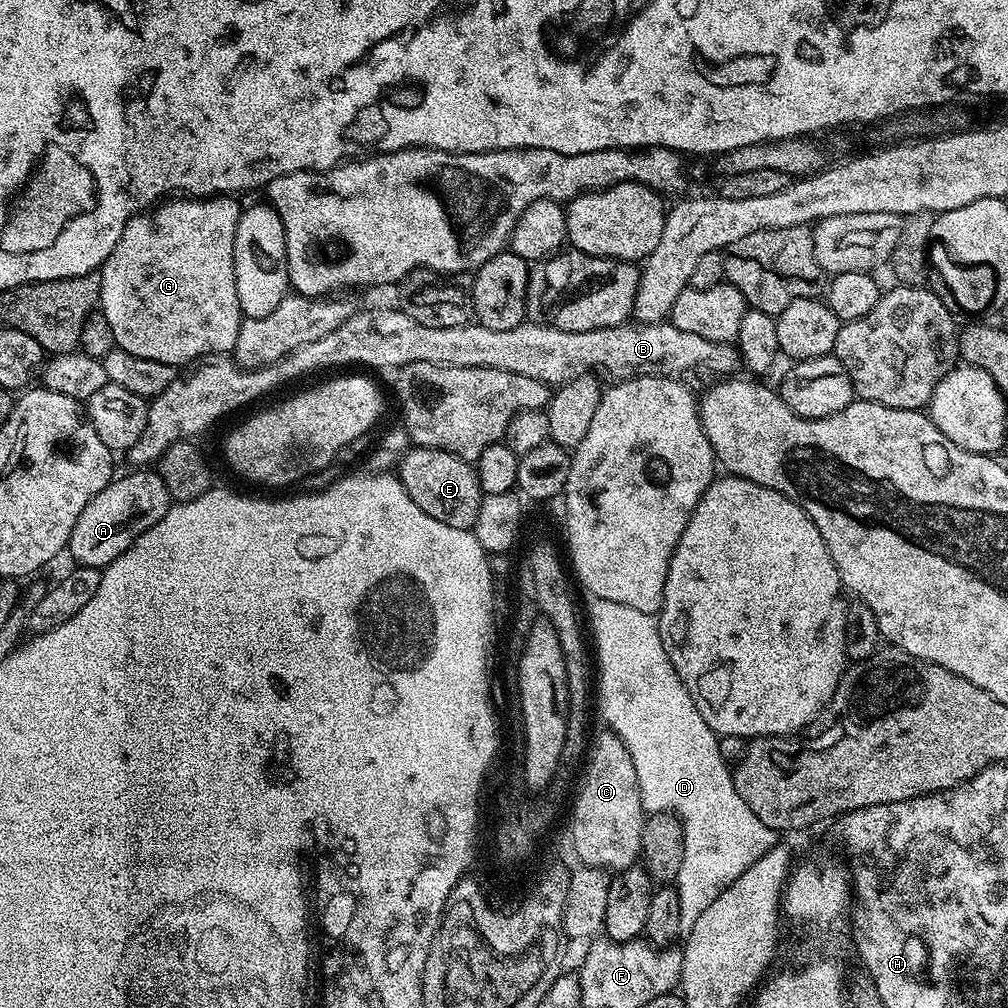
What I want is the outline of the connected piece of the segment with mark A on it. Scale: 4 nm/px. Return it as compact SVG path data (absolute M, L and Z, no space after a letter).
M132 470L129 476L117 475L100 491L97 496L90 498L86 510L78 514L78 522L74 522L74 530L68 539L67 555L76 559L75 563L81 568L107 568L110 562L114 562L129 546L134 543L154 522L158 522L168 512L173 498L166 490L166 482L162 482L159 471L156 470Z

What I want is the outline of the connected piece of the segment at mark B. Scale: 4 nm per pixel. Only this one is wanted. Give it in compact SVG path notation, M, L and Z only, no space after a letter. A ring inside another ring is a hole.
M372 308L369 312L357 310L353 316L346 322L342 322L342 326L338 326L338 330L330 330L330 334L326 334L326 338L317 338L314 342L306 342L306 346L298 346L298 350L294 350L290 354L286 354L282 358L278 358L278 362L267 364L261 368L242 368L236 363L235 359L225 358L223 355L216 354L211 358L204 358L199 361L191 370L185 374L177 375L174 382L170 382L170 386L166 386L166 390L162 390L162 394L151 397L148 413L146 414L146 430L142 430L142 438L138 438L138 442L134 442L134 446L130 446L130 450L126 453L126 460L132 463L132 466L152 466L159 461L160 456L169 448L174 446L174 442L185 438L196 438L199 432L207 430L211 424L219 422L223 416L231 414L235 408L244 408L251 400L256 400L259 396L264 396L267 392L275 390L279 384L288 384L291 380L296 380L299 376L308 376L311 372L316 372L319 368L336 368L339 364L365 364L368 368L392 368L391 370L399 370L402 366L406 366L410 362L434 362L438 366L482 366L490 370L506 370L514 374L526 374L526 378L534 378L541 380L543 384L549 386L561 386L569 383L572 379L588 373L601 374L605 372L608 376L616 376L612 378L631 378L633 376L671 376L679 377L680 372L692 372L695 368L701 368L704 372L713 372L716 378L728 378L741 370L741 352L735 343L727 340L711 340L710 338L702 338L699 334L686 334L686 330L678 330L678 326L674 326L671 322L661 322L659 324L641 324L639 322L625 322L618 328L603 328L602 330L586 330L585 332L571 332L570 330L558 330L554 326L546 326L545 324L534 324L525 322L514 326L514 330L490 330L490 326L482 326L479 322L469 322L462 326L450 326L449 328L435 328L434 326L422 326L422 322L414 322L414 318L410 318L402 310L396 312L392 308Z

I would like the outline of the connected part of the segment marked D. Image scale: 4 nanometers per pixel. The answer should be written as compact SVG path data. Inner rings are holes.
M592 598L587 601L588 604L588 618L586 614L586 620L589 624L592 623L592 636L596 639L596 650L594 646L594 660L595 663L598 665L600 663L600 712L604 715L604 720L609 729L615 732L618 738L622 740L625 744L626 750L630 752L630 758L633 759L634 762L634 769L635 773L638 776L638 786L641 790L641 804L644 807L645 813L648 814L655 814L658 812L670 812L673 816L676 817L677 820L680 821L680 825L684 828L684 861L682 862L682 866L678 870L678 874L676 875L676 879L674 881L674 887L678 894L678 906L682 906L682 922L680 923L680 930L681 933L687 934L691 927L694 926L694 922L697 921L698 916L702 914L706 906L709 906L710 902L714 900L718 896L718 894L722 894L724 890L736 878L741 877L746 870L749 870L750 866L754 864L754 862L758 861L758 859L762 858L767 851L771 850L778 843L778 833L776 833L770 826L766 826L766 822L761 822L758 819L758 814L754 814L754 810L750 810L750 806L746 806L746 802L742 802L742 794L738 794L738 790L736 789L736 783L732 781L732 773L730 771L730 764L729 761L726 761L722 758L722 754L720 753L720 741L715 732L712 731L710 726L706 726L706 718L702 718L702 714L698 710L698 706L694 702L694 698L690 698L690 690L686 690L686 686L682 682L682 678L678 678L678 674L674 670L674 666L670 662L670 658L666 654L666 650L664 649L664 643L662 642L662 638L660 637L660 622L659 619L651 612L643 612L642 610L634 610L634 606L622 606L622 602L610 602L606 598Z

